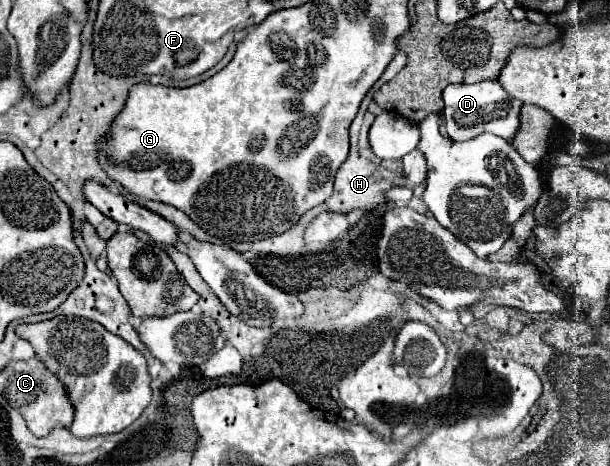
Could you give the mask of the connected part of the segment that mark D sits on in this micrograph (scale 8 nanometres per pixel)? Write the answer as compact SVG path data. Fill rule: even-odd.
M497 78L481 80L475 84L451 84L443 90L443 102L445 102L443 110L445 126L453 140L469 140L471 136L477 136L481 132L491 132L495 136L509 140L519 130L521 102L509 96L501 88Z

